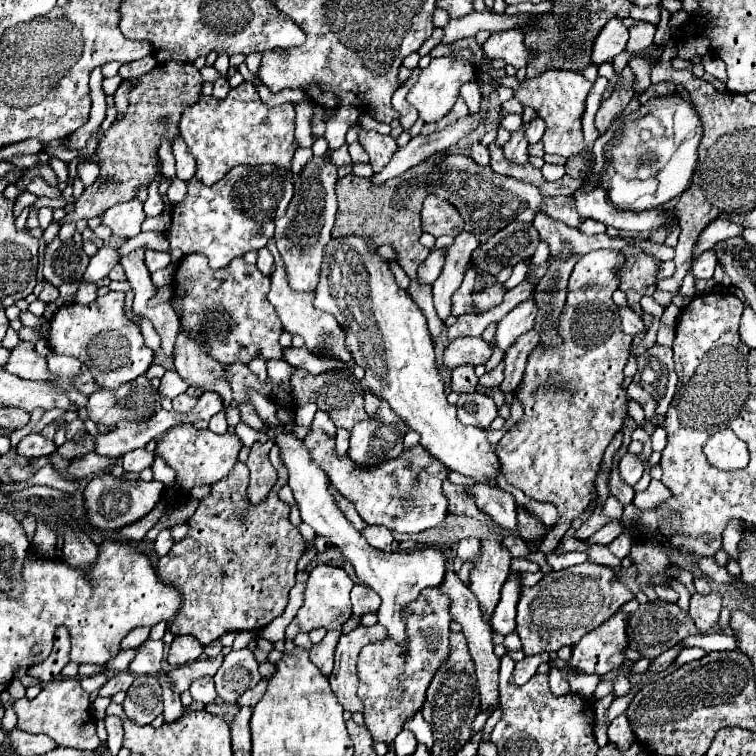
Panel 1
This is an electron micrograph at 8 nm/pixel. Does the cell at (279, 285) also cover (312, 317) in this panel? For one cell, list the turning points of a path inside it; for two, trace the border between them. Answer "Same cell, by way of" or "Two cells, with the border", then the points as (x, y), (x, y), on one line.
Same cell, by way of (293, 306)

